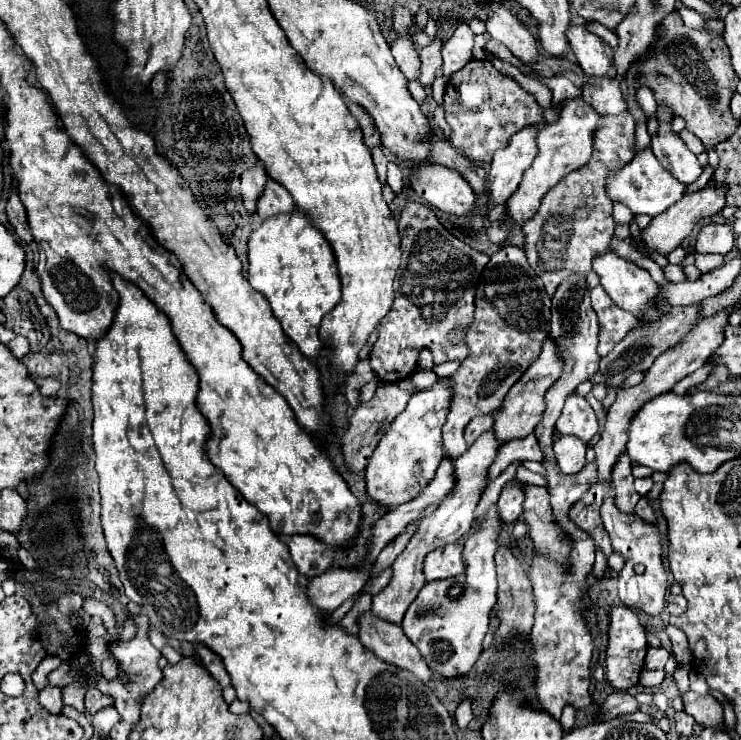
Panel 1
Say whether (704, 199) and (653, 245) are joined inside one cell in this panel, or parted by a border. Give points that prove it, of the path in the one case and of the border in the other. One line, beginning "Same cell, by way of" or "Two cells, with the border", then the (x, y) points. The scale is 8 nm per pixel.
Same cell, by way of (677, 225)

